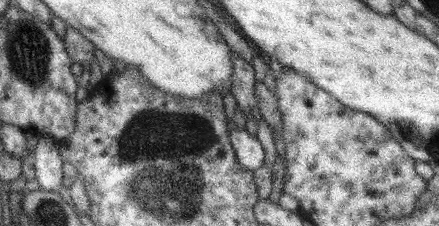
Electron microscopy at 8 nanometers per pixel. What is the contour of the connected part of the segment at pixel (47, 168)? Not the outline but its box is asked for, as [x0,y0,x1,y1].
[32,137,62,192]

